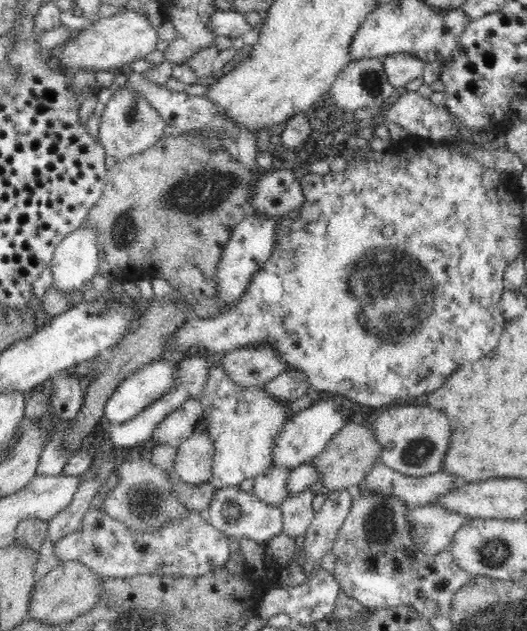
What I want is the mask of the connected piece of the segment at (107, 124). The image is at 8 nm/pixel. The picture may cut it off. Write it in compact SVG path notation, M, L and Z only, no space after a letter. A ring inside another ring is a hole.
M124 86L105 105L99 124L99 142L104 146L106 155L121 162L126 157L146 151L154 143L158 143L166 124L164 118L158 115L158 110L150 106L146 98L136 96L130 88Z

